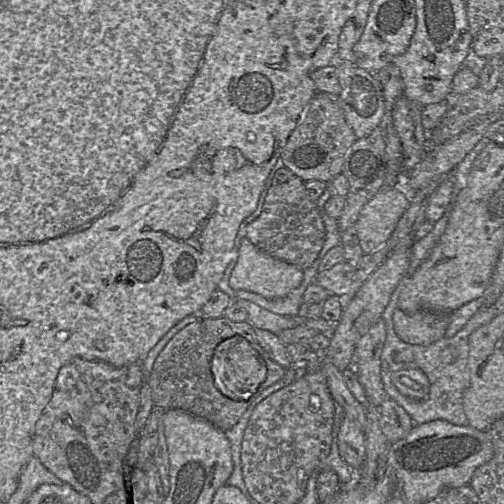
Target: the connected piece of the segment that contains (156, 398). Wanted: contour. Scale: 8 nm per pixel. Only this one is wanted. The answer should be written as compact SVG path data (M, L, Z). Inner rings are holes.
M197 314L196 320L178 331L157 356L152 372L147 377L155 406L164 409L182 409L202 417L217 428L226 431L232 428L257 397L258 392L279 381L286 368L275 363L270 355L259 345L255 337L255 327L248 322L233 322L226 317L207 318ZM234 336L247 339L264 359L267 377L257 392L248 400L232 400L215 385L211 366L214 351L218 344Z

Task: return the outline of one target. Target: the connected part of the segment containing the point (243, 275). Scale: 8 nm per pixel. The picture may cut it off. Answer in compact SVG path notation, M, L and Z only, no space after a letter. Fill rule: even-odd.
M244 237L240 242L237 262L231 272L229 286L235 291L244 290L266 298L281 298L297 288L302 280L301 268L263 252Z

